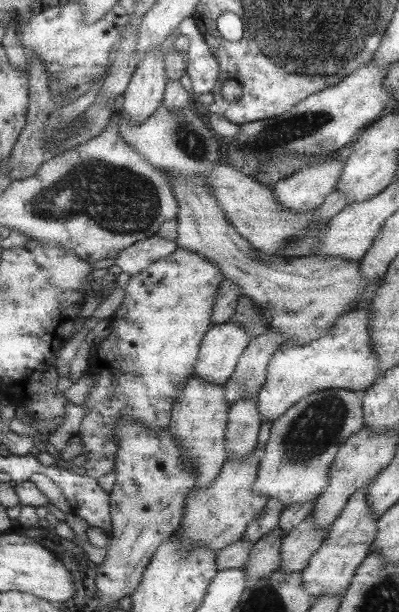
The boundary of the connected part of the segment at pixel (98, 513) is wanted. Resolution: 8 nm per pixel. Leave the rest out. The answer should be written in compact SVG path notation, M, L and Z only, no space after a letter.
M43 465L48 479L70 497L72 513L87 521L90 526L99 527L108 535L114 530L110 517L110 494L97 483L97 479L78 475L71 470Z

